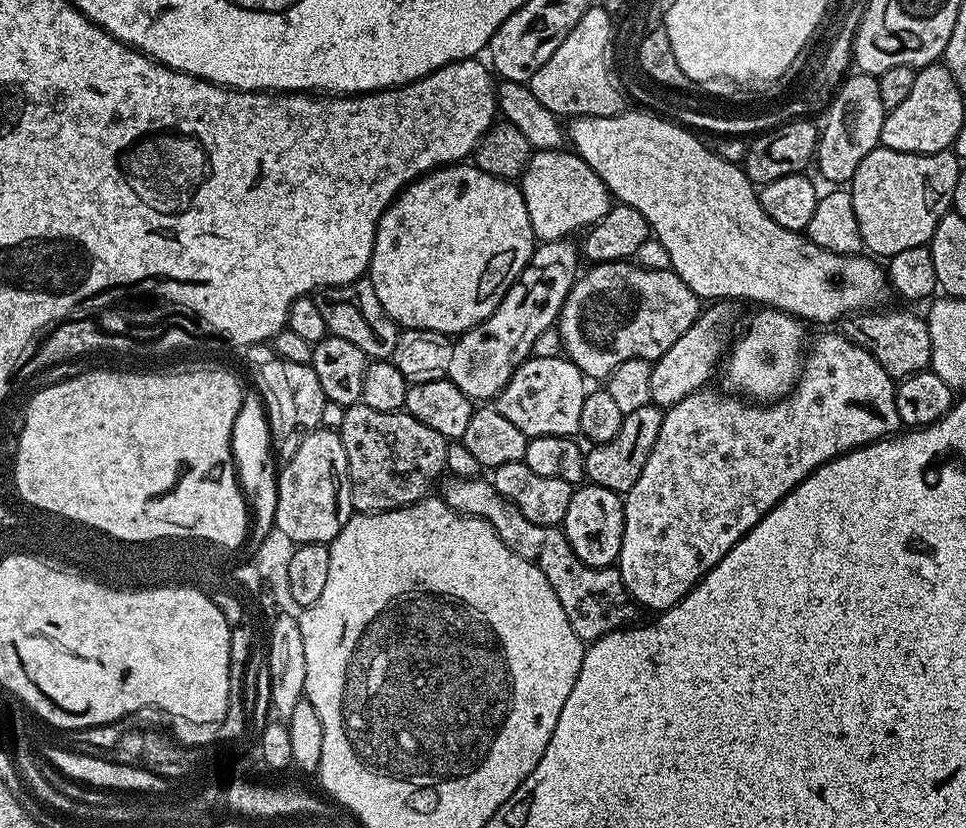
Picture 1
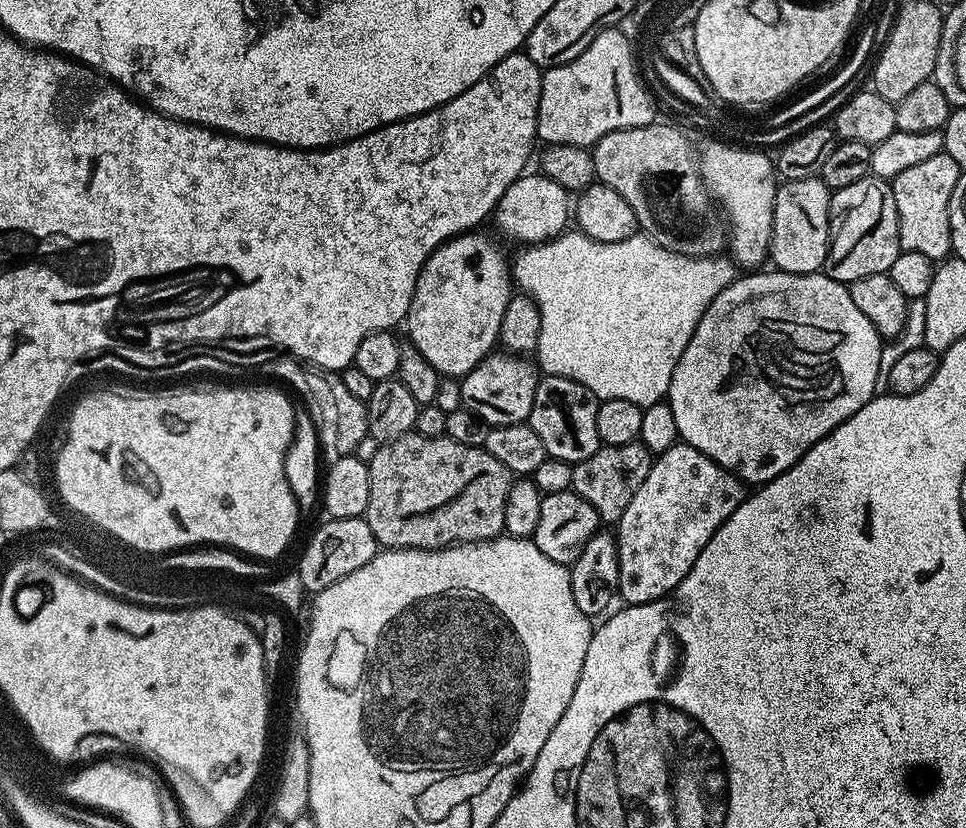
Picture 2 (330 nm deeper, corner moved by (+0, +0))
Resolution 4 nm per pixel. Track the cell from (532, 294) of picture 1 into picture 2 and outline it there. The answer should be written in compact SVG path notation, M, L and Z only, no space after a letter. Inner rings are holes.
M489 354L474 370L460 380L460 402L463 407L489 426L522 424L527 421L534 406L538 372L527 364L528 360L511 354Z

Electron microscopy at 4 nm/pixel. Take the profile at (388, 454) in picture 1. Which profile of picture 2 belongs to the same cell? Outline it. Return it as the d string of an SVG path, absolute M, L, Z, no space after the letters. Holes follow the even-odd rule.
M413 430L407 436L403 436L394 442L382 444L373 460L368 462L367 465L368 477L370 478L370 498L368 499L363 519L368 521L377 545L383 546L385 549L424 548L427 550L437 550L450 548L456 544L479 544L484 540L494 540L504 532L507 498L512 490L514 476L513 473L506 470L506 466L502 466L502 462L498 462L498 458L494 458L494 454L490 454L482 446L478 448L466 446L462 442L452 440L447 434L438 438L426 438L425 436L419 436Z

